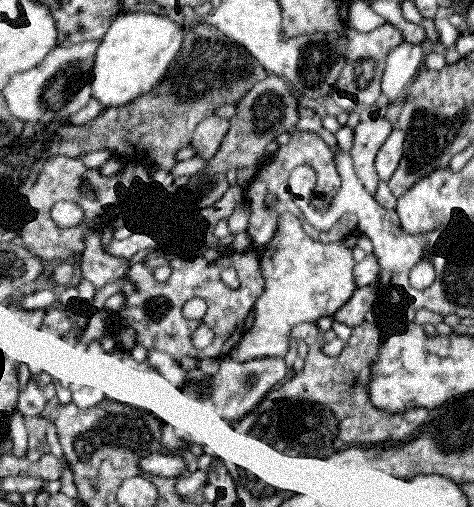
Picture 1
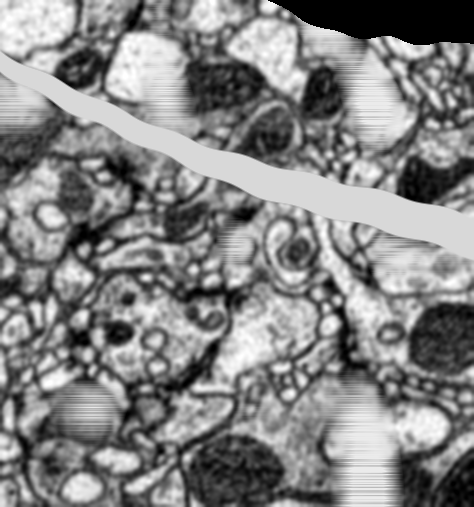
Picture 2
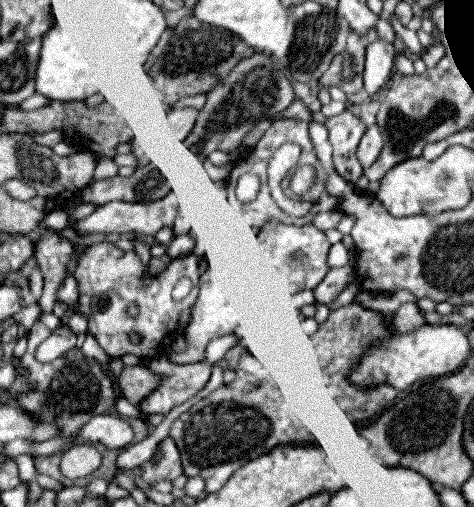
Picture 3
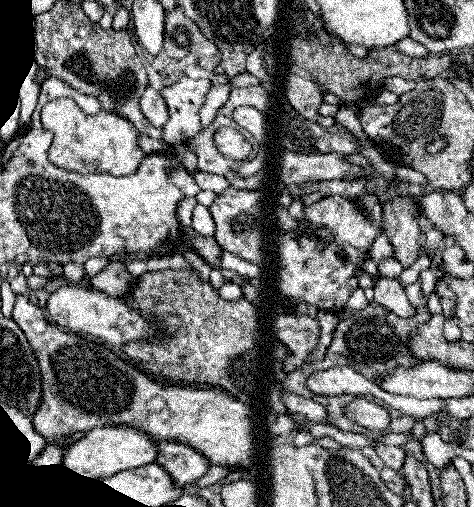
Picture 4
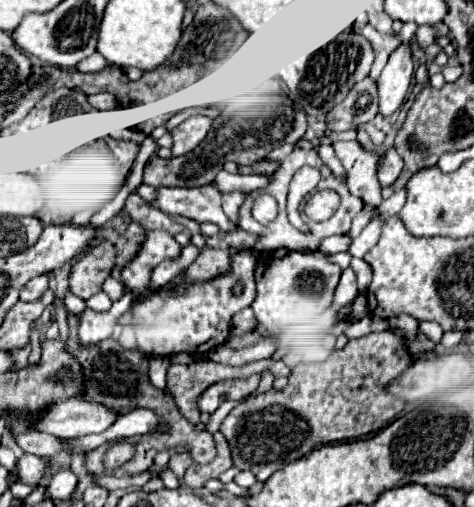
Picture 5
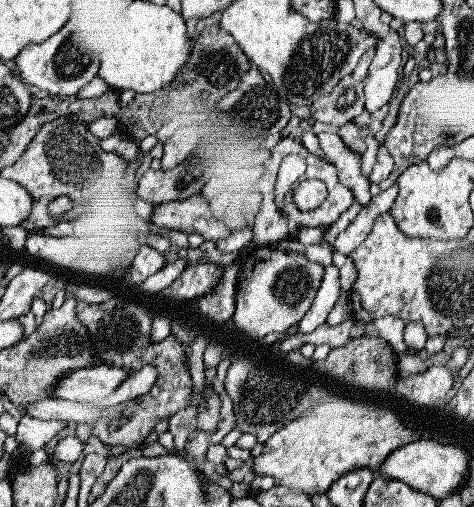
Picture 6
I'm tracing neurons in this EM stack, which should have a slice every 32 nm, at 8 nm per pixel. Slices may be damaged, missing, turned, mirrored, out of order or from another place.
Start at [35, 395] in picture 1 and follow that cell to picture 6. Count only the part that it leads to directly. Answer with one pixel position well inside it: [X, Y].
[17, 302]

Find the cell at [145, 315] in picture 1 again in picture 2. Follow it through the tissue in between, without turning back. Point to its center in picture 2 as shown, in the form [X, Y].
[126, 311]

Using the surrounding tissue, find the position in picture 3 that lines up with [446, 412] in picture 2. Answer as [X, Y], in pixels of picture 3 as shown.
[465, 331]

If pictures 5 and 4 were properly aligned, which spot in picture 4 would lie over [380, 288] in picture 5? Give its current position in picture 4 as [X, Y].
[163, 225]

